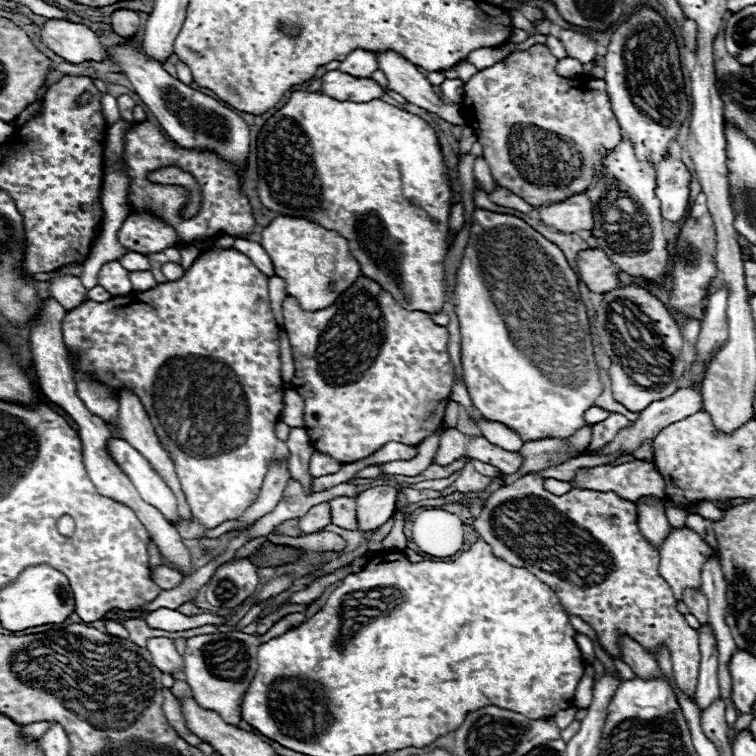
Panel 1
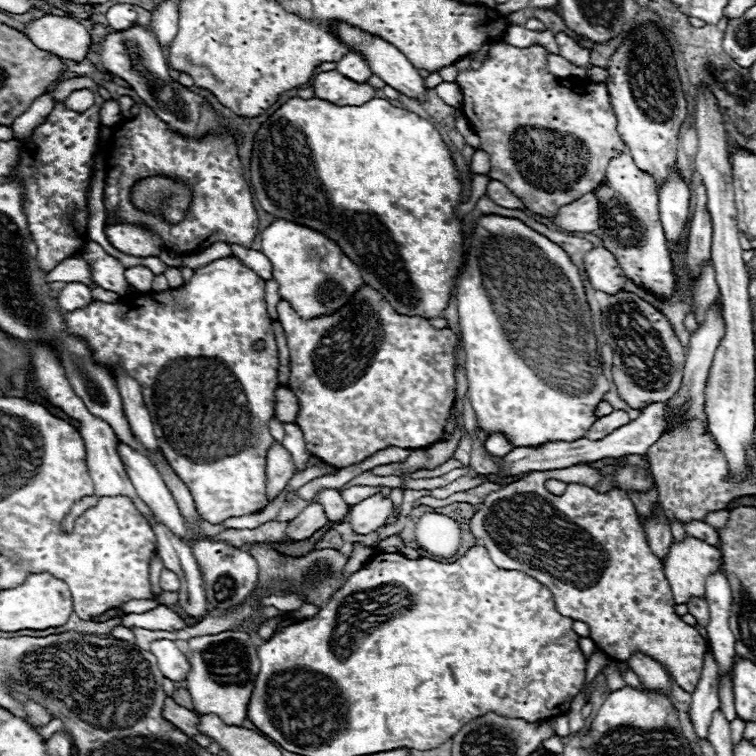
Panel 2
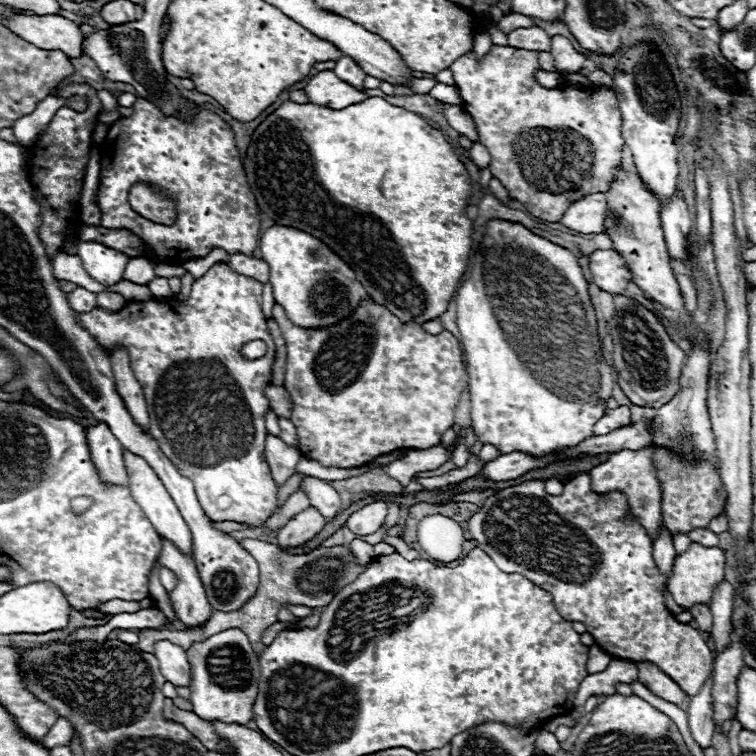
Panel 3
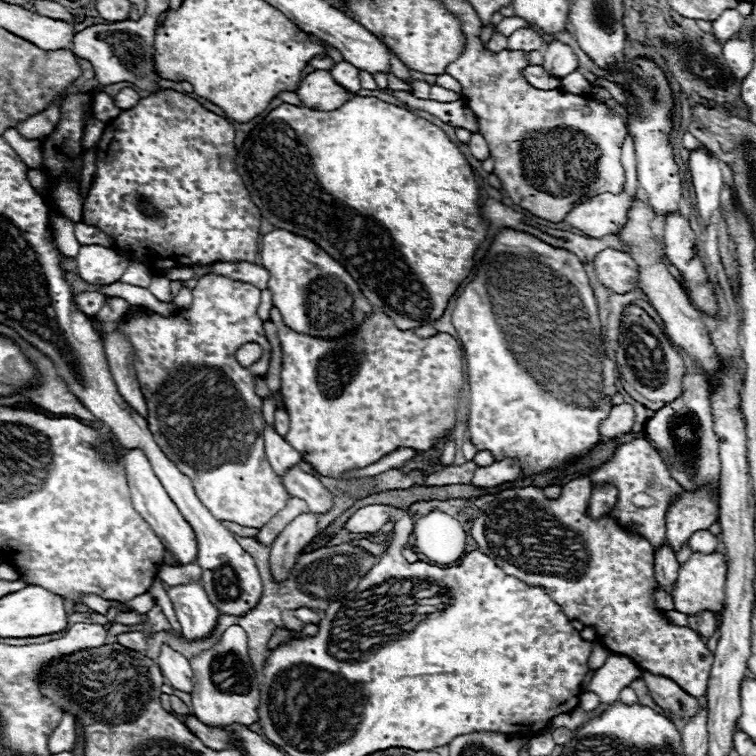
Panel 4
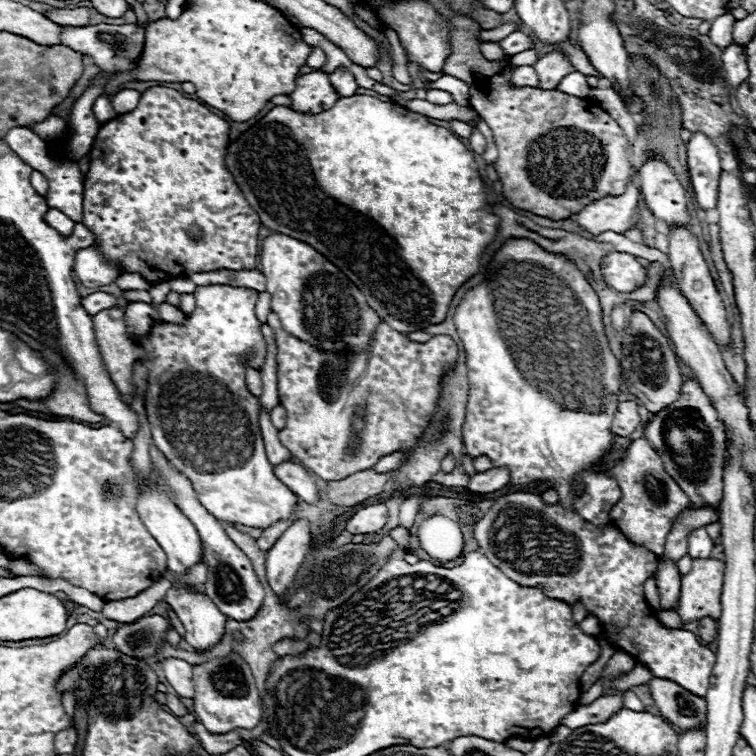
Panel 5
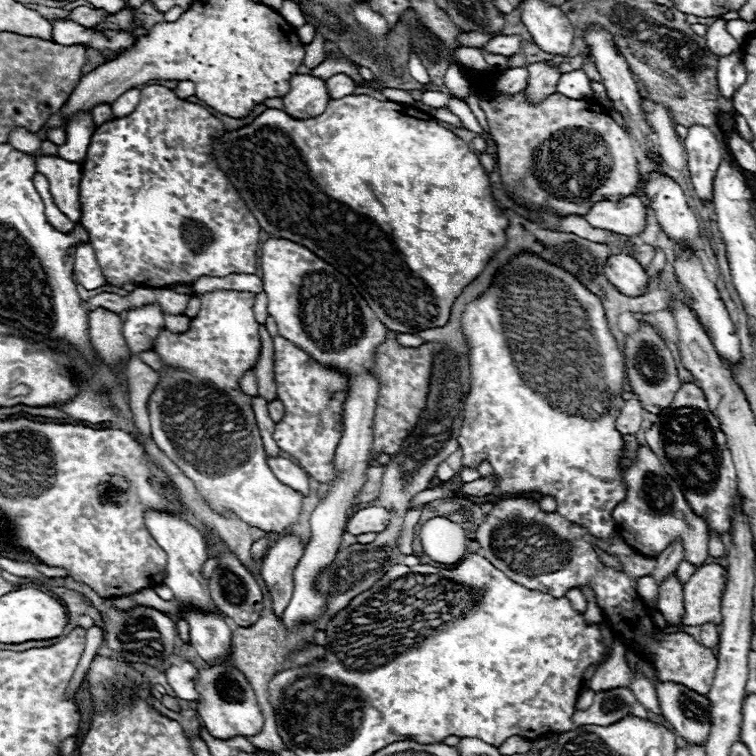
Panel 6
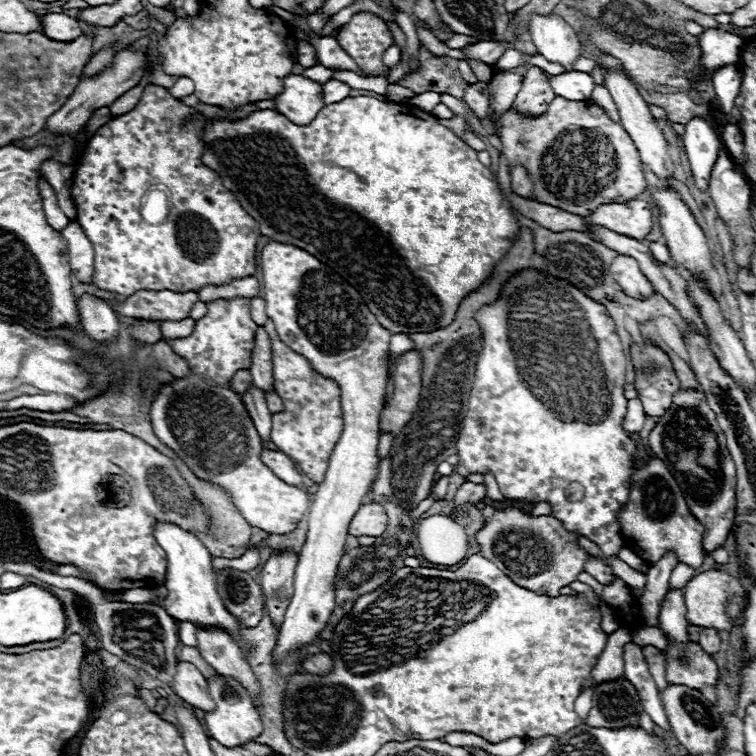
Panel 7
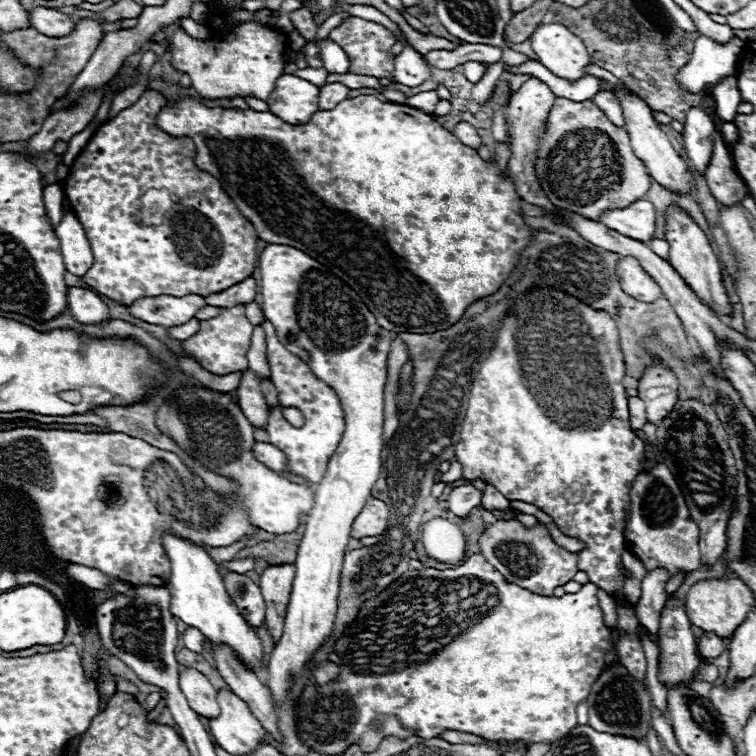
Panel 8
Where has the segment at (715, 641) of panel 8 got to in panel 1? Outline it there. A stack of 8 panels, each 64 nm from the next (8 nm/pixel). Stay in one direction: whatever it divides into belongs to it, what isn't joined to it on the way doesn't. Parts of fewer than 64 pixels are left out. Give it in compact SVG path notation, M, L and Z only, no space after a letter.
M686 590L684 592L684 604L688 606L690 614L696 616L696 620L700 624L708 622L708 602L700 590Z

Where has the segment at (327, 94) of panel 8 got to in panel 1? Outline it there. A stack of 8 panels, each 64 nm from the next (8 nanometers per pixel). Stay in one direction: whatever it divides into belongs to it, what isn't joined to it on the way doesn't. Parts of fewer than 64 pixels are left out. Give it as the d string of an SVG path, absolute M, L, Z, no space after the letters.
M352 50L342 62L338 70L346 70L346 74L354 74L354 78L370 78L378 68L376 56L370 50Z

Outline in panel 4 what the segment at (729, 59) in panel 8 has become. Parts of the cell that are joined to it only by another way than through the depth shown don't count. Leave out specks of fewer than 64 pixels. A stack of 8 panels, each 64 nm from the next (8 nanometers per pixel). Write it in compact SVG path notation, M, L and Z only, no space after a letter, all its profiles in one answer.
M728 8L728 10L724 10L724 12L720 14L720 18L716 18L716 20L712 22L712 34L714 34L714 36L718 38L718 42L722 44L722 42L726 42L726 38L732 38L732 36L738 32L742 20L744 20L744 18L736 12L736 8Z

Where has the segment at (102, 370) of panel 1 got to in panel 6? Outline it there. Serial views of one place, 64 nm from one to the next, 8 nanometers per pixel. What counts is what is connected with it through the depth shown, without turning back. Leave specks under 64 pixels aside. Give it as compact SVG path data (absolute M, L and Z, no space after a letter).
M222 290L200 296L200 302L202 310L196 318L192 318L190 328L184 334L172 334L168 330L162 330L154 342L154 350L174 370L166 370L166 378L158 382L156 390L148 400L152 438L168 454L168 458L172 458L178 464L178 468L184 470L184 474L194 480L194 484L198 486L202 496L206 496L206 500L214 510L228 508L254 528L282 534L298 520L304 496L298 494L294 488L282 484L268 468L250 396L244 394L238 386L242 372L250 370L256 364L260 352L260 336L258 336L260 324L254 320L252 312L254 294Z

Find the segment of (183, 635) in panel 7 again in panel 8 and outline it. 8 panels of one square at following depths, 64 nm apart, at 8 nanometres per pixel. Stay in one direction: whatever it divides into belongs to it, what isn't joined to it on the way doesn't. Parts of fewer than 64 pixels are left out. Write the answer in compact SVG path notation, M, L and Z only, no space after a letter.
M188 628L188 630L186 630L184 642L186 642L186 648L188 648L188 650L192 650L194 654L202 654L202 642L204 642L204 636L202 636L196 628Z

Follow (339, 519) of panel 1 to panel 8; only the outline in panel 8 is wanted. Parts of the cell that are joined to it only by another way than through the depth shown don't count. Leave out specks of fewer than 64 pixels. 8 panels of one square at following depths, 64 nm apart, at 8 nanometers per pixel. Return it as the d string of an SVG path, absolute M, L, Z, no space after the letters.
M256 440L252 446L252 454L254 454L254 458L258 458L258 462L268 466L270 470L284 474L284 476L290 476L290 472L286 470L286 456L276 446Z

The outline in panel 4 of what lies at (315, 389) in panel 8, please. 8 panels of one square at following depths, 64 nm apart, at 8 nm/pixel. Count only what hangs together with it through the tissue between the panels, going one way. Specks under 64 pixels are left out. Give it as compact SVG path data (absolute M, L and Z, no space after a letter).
M276 308L270 320L278 328L282 346L280 396L290 418L286 442L302 454L318 474L326 478L340 478L344 472L358 470L378 462L396 448L426 450L442 432L454 426L456 396L462 388L462 348L450 334L436 334L432 338L418 338L414 330L398 330L394 322L374 312L368 322L346 340L320 340L290 330Z

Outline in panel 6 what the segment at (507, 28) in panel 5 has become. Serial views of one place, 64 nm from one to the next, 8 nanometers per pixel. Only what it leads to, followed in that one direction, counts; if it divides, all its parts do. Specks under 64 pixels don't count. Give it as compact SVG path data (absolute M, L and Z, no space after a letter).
M472 32L472 34L460 34L456 38L458 46L466 46L466 48L480 48L482 44L486 44L492 36L486 36L486 34L478 34L478 32Z

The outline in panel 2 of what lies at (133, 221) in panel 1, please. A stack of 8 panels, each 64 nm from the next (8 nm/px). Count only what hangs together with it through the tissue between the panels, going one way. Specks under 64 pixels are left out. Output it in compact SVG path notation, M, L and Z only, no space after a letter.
M134 224L106 226L104 234L114 248L118 248L120 252L124 252L128 256L138 256L138 258L158 256L162 250L160 248L162 240L158 236L154 236L150 230L138 228Z

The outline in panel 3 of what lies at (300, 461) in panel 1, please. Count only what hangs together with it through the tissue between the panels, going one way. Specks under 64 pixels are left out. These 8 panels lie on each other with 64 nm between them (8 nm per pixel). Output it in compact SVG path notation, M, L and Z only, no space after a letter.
M278 418L278 424L280 424L280 438L288 444L288 446L294 446L294 448L298 448L298 444L296 444L296 428L294 428L294 424L288 420L288 418Z

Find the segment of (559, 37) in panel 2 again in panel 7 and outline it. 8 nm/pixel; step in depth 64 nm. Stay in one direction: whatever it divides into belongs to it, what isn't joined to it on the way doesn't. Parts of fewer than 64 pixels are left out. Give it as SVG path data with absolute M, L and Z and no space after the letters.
M530 66L526 78L522 80L522 88L514 98L514 110L522 116L536 118L538 114L544 114L554 100L554 90L550 88L546 76L540 72L540 68Z

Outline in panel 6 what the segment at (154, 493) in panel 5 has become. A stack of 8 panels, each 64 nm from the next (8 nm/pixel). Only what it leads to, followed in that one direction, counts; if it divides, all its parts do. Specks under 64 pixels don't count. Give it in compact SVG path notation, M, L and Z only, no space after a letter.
M152 510L146 512L146 526L148 526L152 538L162 546L162 550L164 550L166 556L168 556L164 584L174 592L174 600L166 600L166 602L163 602L165 600L162 600L153 588L142 589L128 595L128 597L139 604L152 606L152 608L156 608L156 610L162 610L162 612L168 612L168 614L176 614L176 616L182 614L184 608L194 608L194 610L200 610L200 612L218 612L218 614L222 614L222 612L218 610L218 606L214 606L214 600L210 598L208 578L202 576L202 566L204 566L204 562L210 558L210 554L208 554L208 546L206 546L204 538L200 536L200 532L198 532L194 526L190 526L188 522L184 522L182 518L178 518L178 516L170 516L170 514L164 514L164 512L152 512Z

